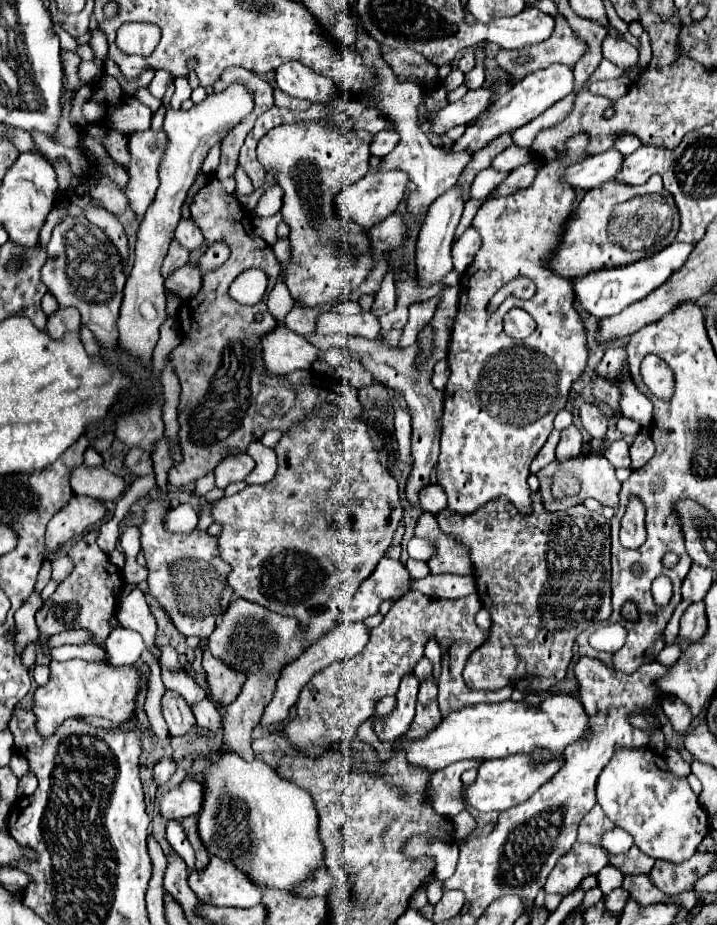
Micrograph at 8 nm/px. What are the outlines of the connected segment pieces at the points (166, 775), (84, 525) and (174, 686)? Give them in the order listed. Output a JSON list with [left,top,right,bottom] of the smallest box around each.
[[153,758,175,784],[43,494,105,558],[161,670,207,708]]

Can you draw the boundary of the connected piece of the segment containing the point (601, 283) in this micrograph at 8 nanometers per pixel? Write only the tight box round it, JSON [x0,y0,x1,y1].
[573,240,695,318]

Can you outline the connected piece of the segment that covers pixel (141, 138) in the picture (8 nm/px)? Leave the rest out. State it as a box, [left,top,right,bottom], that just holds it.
[125,130,167,220]

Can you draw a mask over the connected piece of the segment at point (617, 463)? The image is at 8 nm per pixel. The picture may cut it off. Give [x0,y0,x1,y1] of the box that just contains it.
[601,440,631,470]

